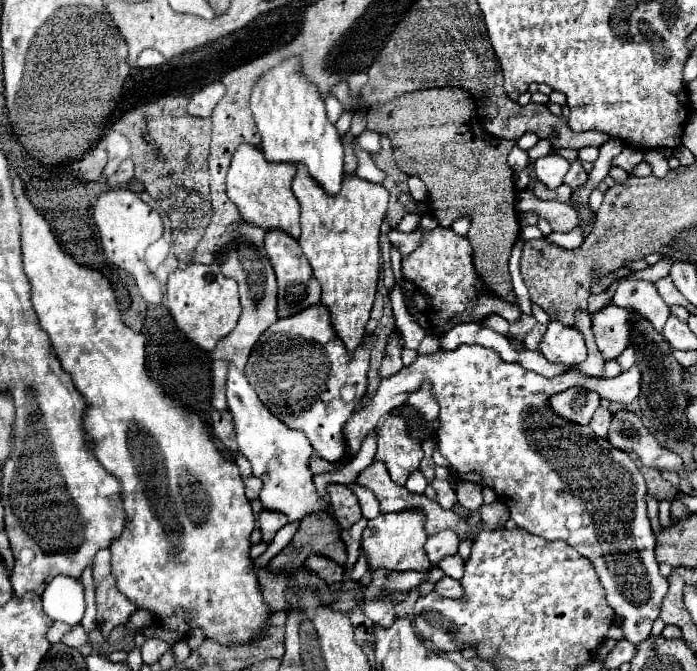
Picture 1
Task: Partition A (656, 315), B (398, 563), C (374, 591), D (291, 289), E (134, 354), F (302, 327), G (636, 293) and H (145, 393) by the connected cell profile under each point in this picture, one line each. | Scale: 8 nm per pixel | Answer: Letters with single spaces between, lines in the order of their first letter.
A G
B
C
D
E H
F

